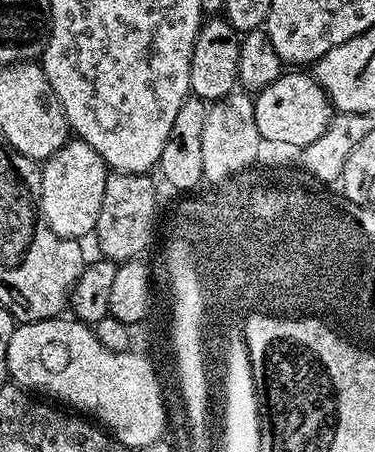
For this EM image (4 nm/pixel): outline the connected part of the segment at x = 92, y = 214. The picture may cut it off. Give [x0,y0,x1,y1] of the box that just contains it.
[40,139,108,241]

